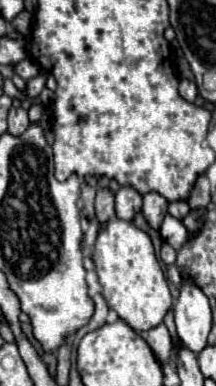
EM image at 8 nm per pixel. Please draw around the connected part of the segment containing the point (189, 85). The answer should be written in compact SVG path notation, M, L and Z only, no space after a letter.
M181 80L179 84L179 94L181 98L185 98L187 102L195 102L197 98L197 84L193 80Z

